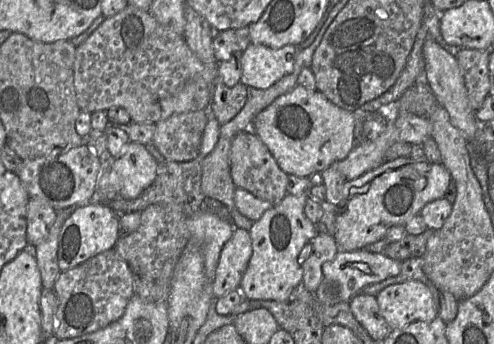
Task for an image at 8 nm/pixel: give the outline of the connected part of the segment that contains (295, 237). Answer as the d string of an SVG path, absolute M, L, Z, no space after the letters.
M308 192L285 195L280 203L253 223L249 231L252 256L237 288L244 299L285 301L302 282L302 255L310 249L310 241L319 234L316 225L304 214L308 195Z

